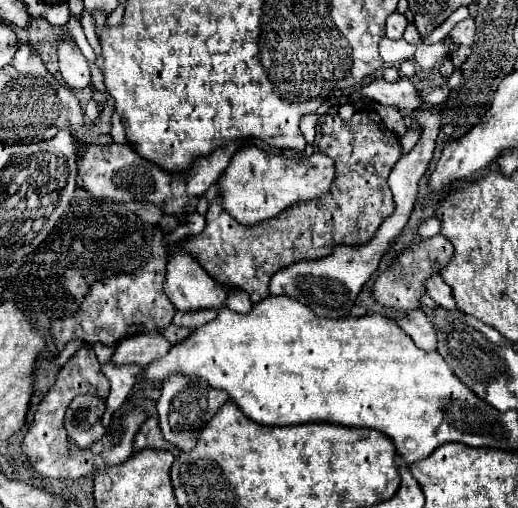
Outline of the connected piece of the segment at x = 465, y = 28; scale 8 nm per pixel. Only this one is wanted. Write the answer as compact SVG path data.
M471 17L458 23L448 35L455 39L459 45L473 45L475 43L475 23Z

